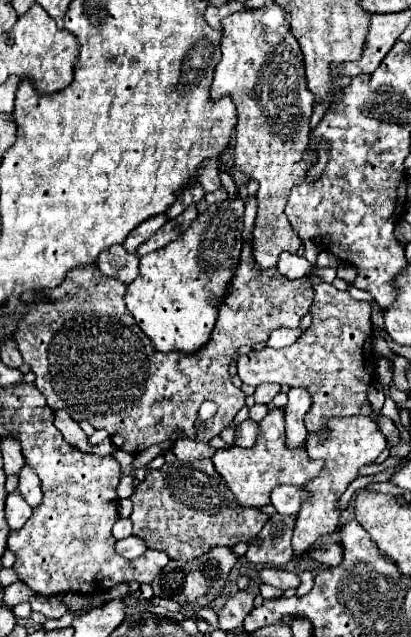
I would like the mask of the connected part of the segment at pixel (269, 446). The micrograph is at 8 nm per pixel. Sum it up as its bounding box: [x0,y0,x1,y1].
[212,408,322,508]

